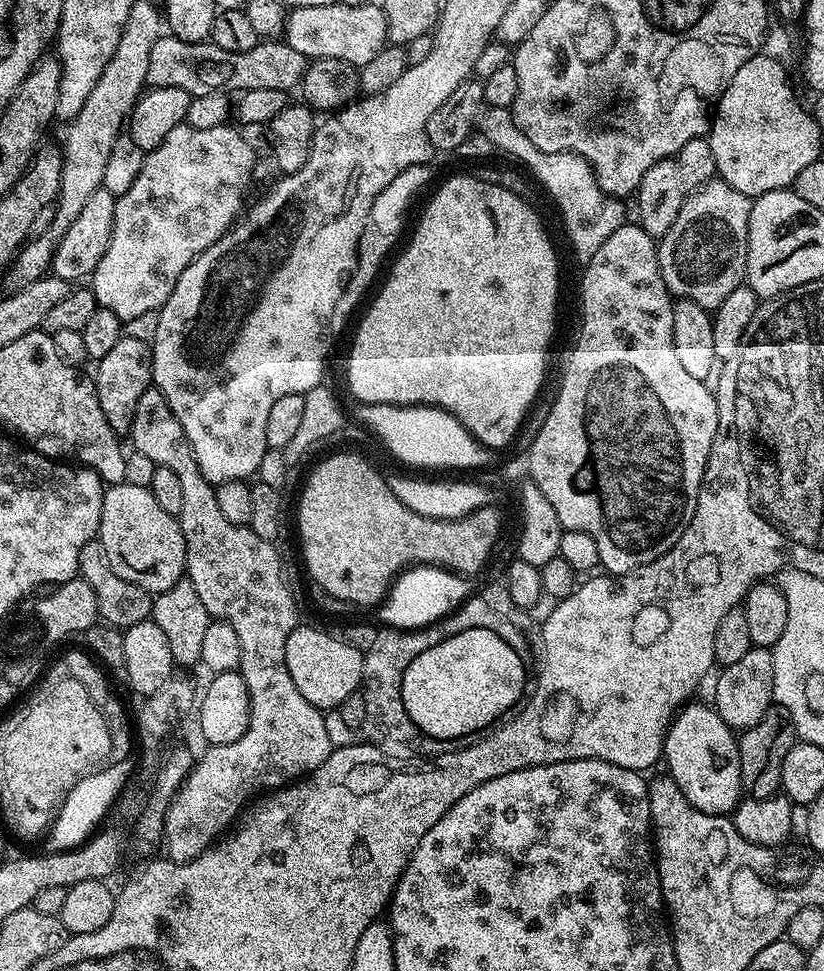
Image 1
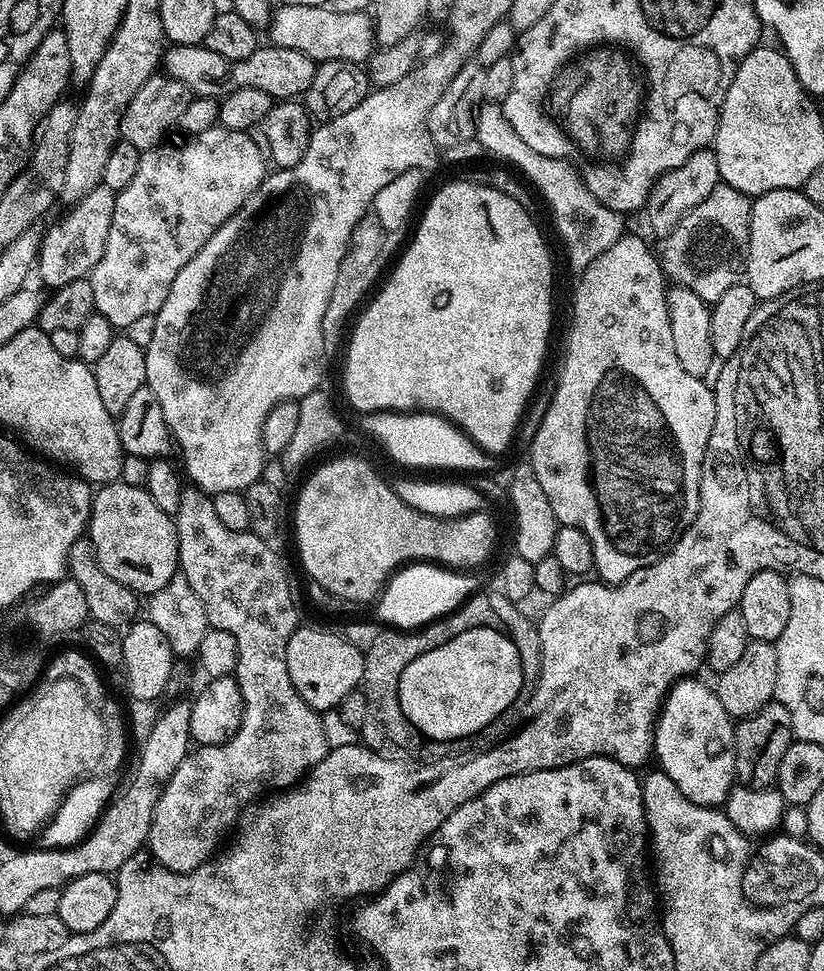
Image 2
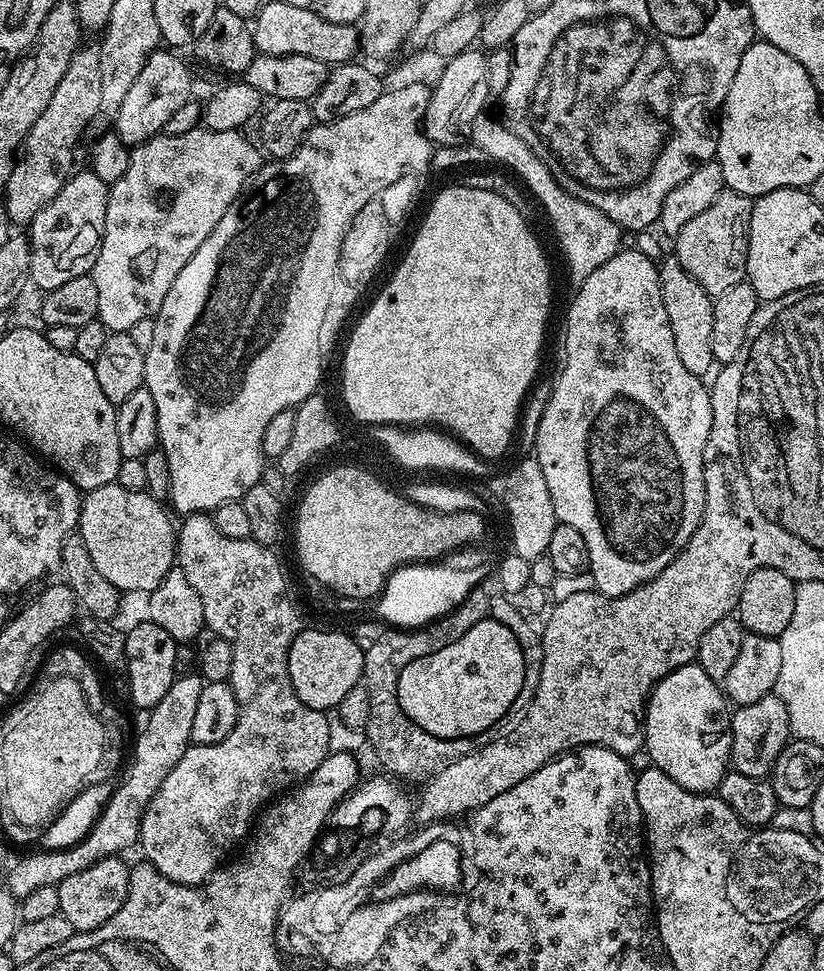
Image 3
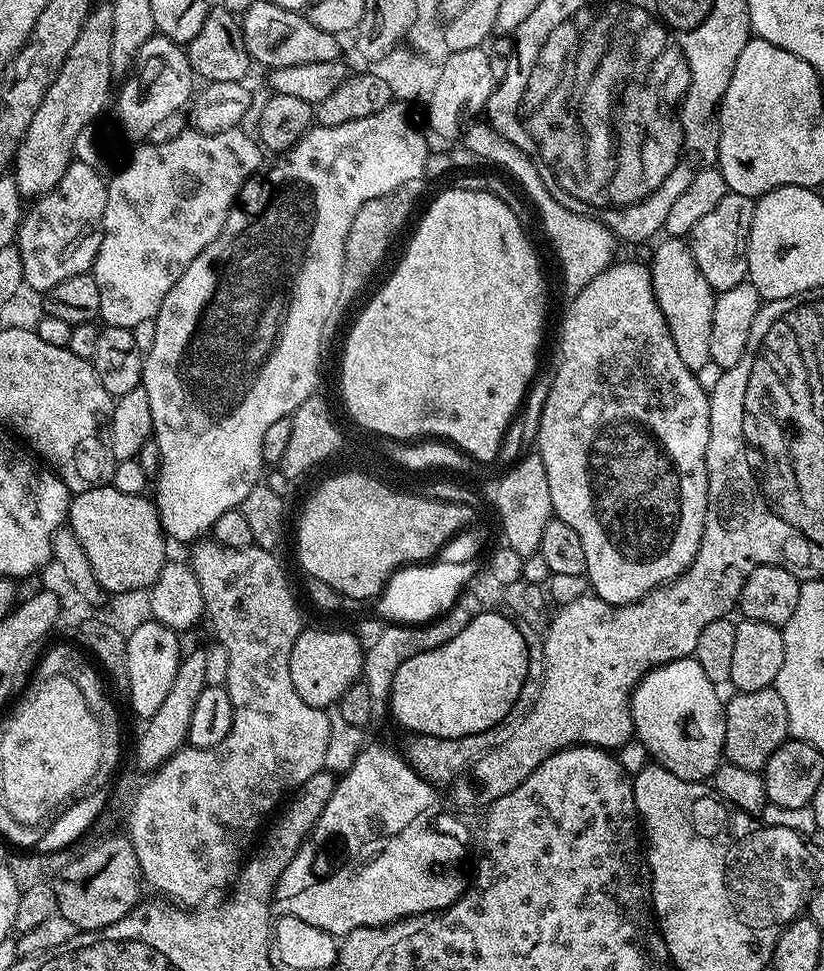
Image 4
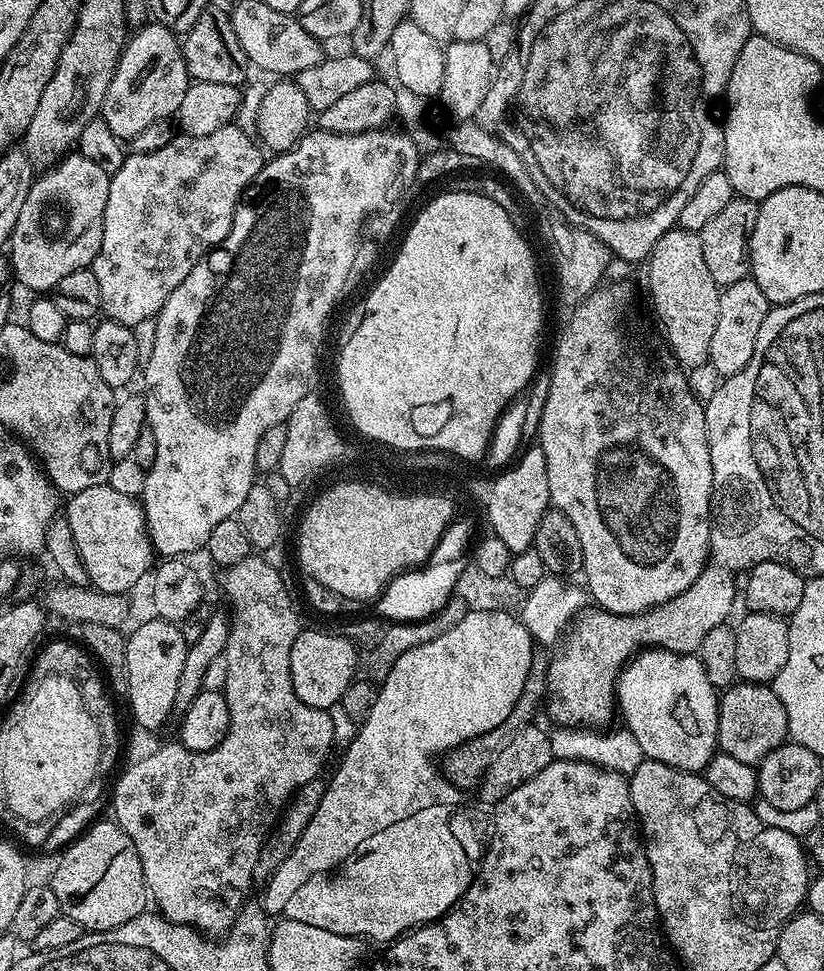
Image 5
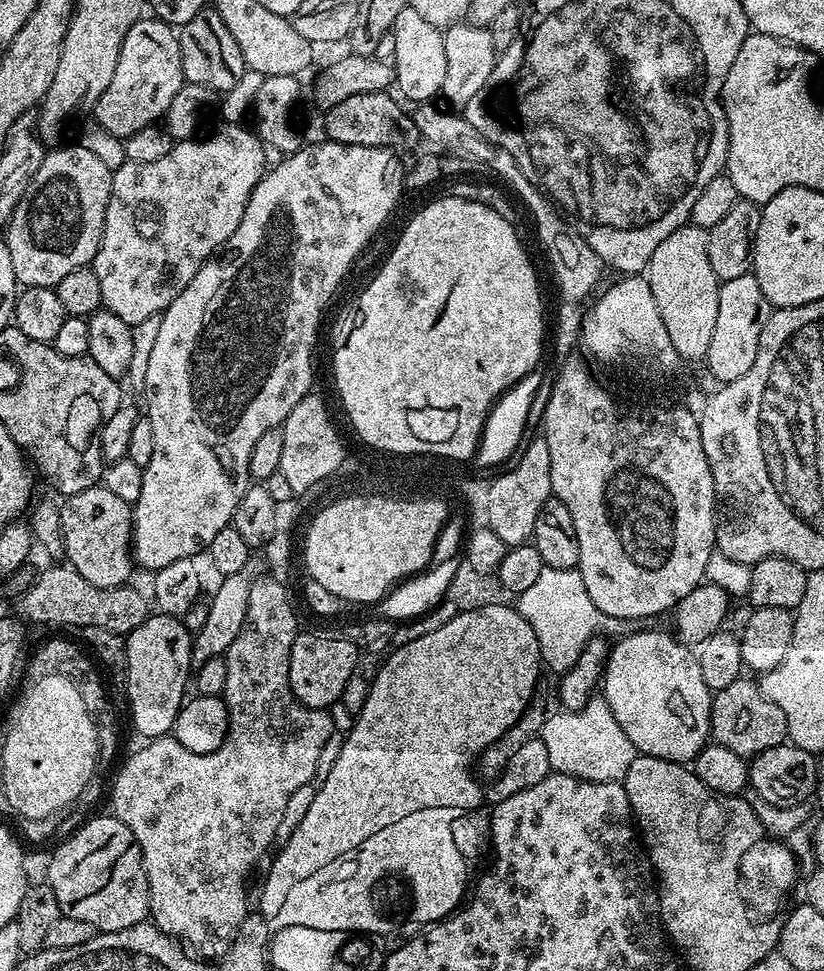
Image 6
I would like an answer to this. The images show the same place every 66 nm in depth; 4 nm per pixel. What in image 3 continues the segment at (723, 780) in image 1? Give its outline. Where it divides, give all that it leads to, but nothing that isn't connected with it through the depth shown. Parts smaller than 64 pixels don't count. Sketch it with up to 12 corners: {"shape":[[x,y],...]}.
{"shape":[[693,662],[644,707],[652,767],[715,793],[732,759],[732,712]]}

